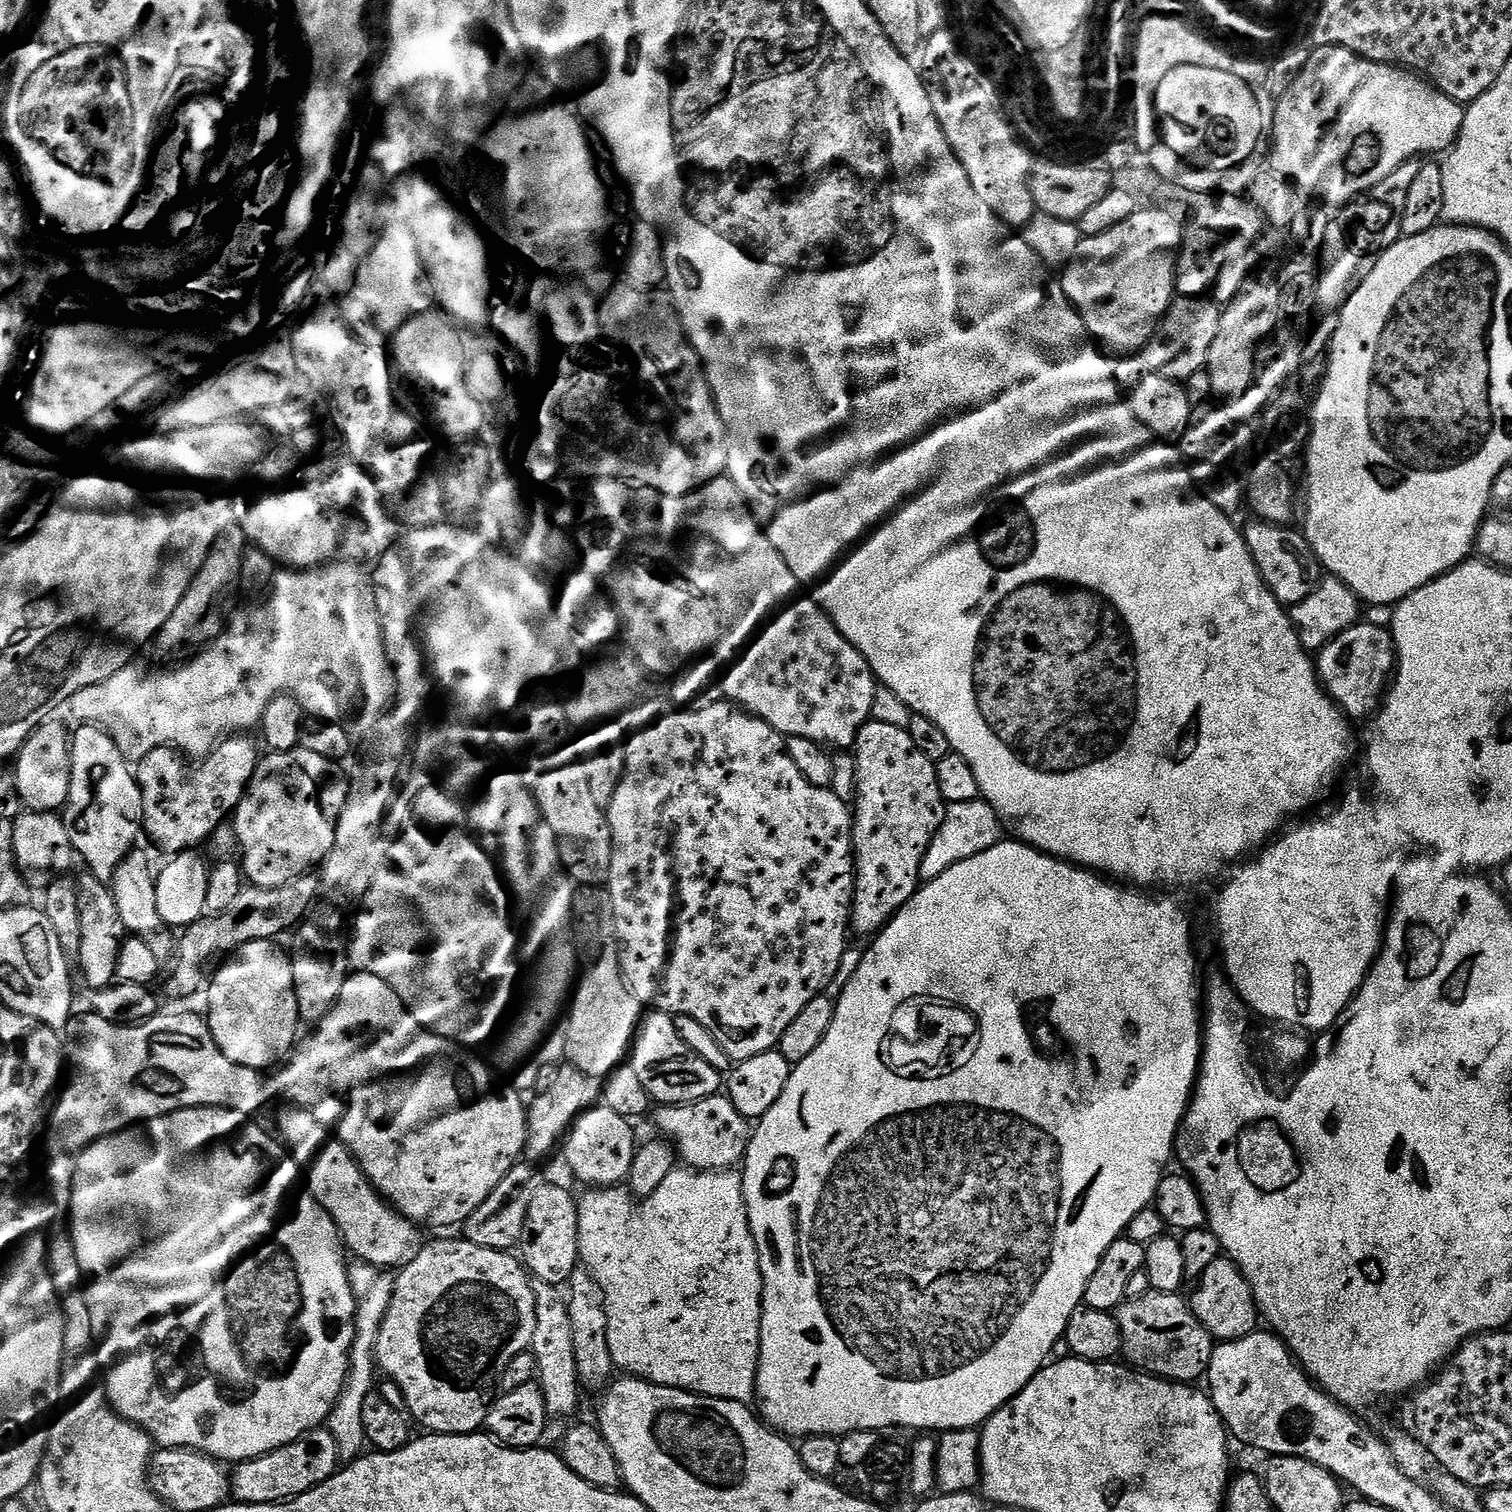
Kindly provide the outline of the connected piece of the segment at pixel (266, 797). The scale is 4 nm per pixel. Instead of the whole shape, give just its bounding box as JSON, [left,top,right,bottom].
[230,759,348,888]

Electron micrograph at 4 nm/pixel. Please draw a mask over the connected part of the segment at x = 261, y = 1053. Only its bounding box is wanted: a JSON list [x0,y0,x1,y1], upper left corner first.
[206,940,302,1069]

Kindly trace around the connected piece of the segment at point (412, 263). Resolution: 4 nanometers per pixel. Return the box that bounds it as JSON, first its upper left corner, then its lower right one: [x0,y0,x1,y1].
[342,226,434,345]

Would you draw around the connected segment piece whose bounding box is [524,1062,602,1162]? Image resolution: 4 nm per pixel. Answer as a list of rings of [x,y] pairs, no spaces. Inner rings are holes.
[[[567,1062],[561,1063],[556,1070],[549,1078],[544,1093],[533,1104],[531,1101],[528,1108],[528,1141],[524,1147],[524,1156],[532,1162],[541,1162],[540,1160],[546,1159],[559,1144],[561,1147],[576,1119],[593,1107],[602,1096],[602,1084],[597,1077],[582,1074],[582,1070]]]

